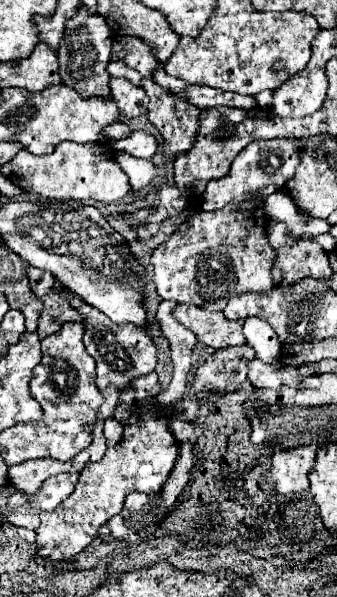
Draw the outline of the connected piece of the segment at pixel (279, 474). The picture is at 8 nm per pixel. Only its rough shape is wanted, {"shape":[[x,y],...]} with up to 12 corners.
{"shape":[[316,444],[272,456],[278,494],[308,490]]}

